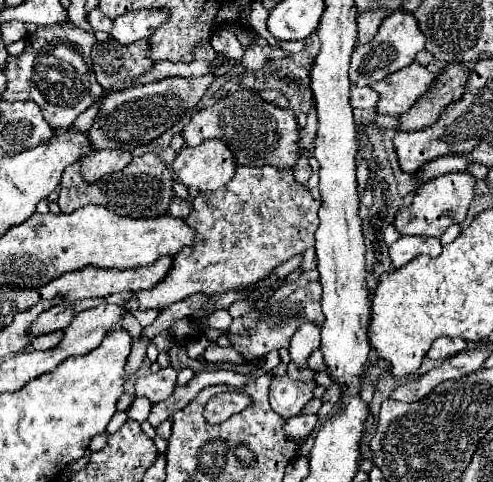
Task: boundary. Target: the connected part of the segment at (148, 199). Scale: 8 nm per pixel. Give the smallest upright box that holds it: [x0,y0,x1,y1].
[58,153,174,219]

